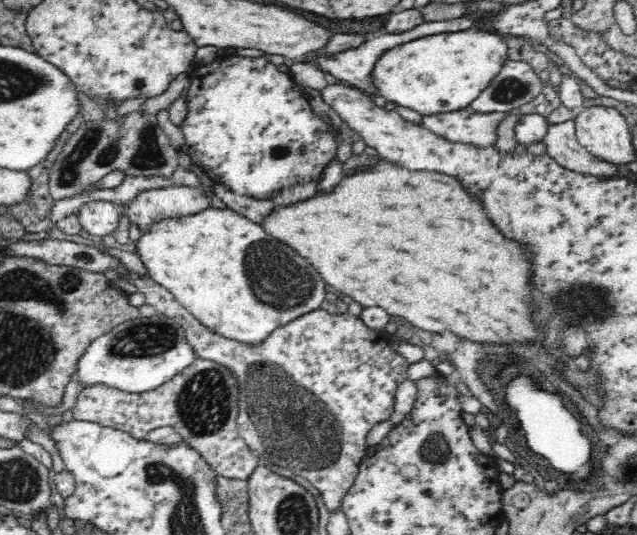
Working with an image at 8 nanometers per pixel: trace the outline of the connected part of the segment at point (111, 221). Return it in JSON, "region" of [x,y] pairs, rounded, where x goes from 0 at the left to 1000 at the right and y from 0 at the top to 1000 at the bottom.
{"region":[[[173,376],[137,379],[124,398],[124,411],[137,439],[157,447],[160,439],[179,441],[190,409],[190,391]]]}

